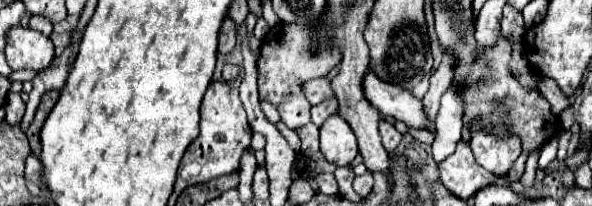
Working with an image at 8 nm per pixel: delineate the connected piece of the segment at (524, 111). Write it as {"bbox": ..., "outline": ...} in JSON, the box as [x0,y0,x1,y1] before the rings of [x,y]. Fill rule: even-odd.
{"bbox":[462,39,560,183],"outline":[[[498,39],[498,45],[494,49],[488,51],[488,59],[484,61],[464,61],[462,63],[462,71],[468,73],[464,75],[464,81],[468,83],[468,107],[466,107],[466,117],[464,123],[474,123],[472,131],[476,129],[492,128],[493,131],[503,130],[503,124],[510,125],[510,129],[520,135],[522,139],[522,155],[516,159],[516,163],[512,165],[510,173],[506,175],[508,183],[514,183],[522,177],[524,173],[524,165],[528,155],[544,145],[548,139],[552,139],[560,127],[560,119],[554,117],[550,113],[550,103],[536,91],[526,91],[510,73],[508,69],[508,61],[510,61],[510,43],[506,39]]]}

